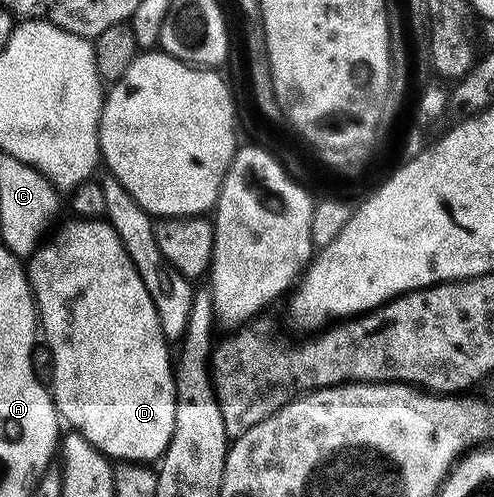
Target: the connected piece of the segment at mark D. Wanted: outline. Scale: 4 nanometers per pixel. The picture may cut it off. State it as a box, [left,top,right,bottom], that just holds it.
[25,219,175,463]

